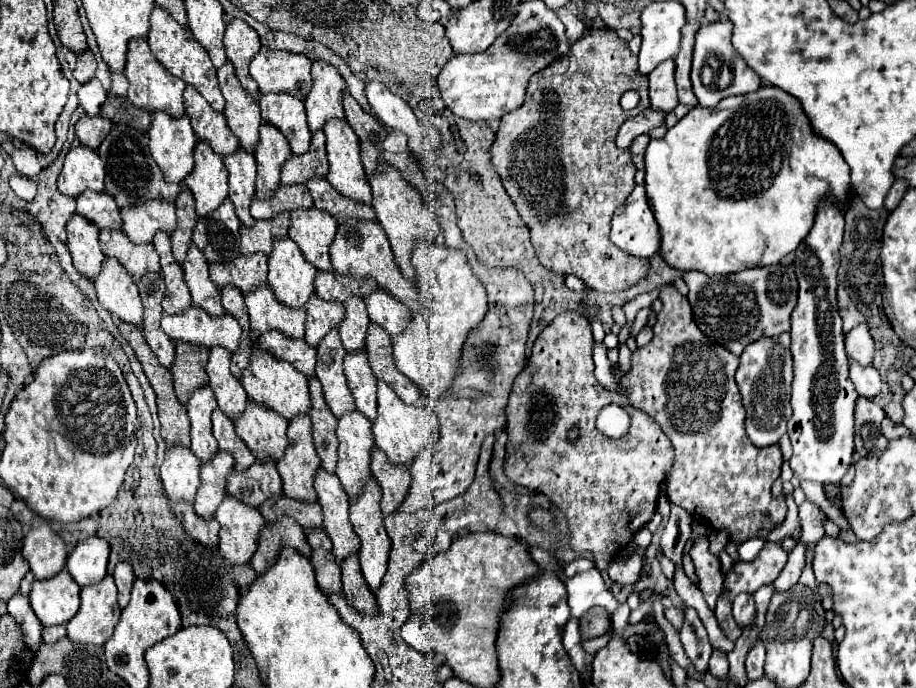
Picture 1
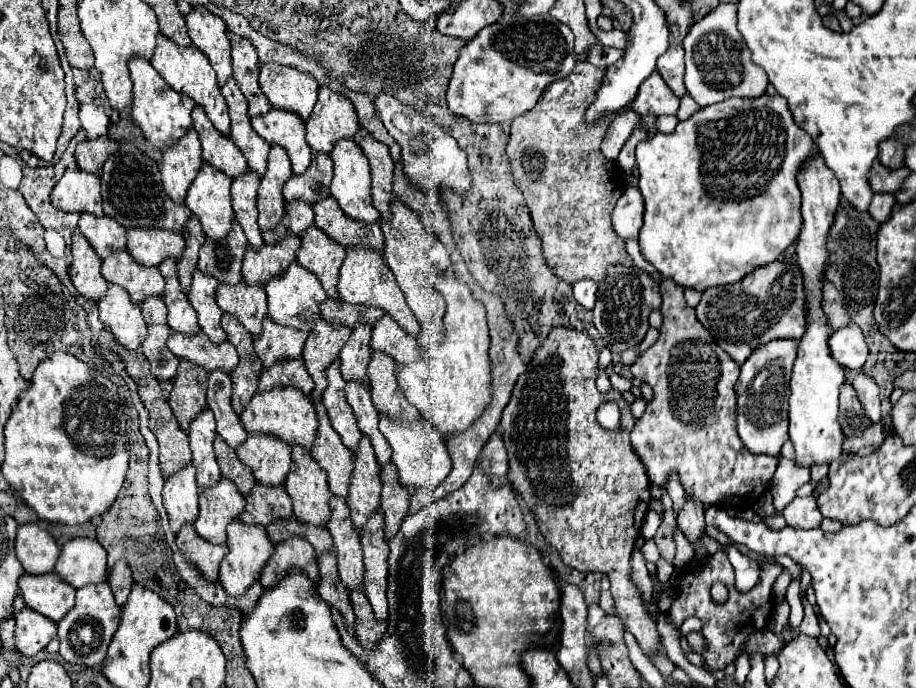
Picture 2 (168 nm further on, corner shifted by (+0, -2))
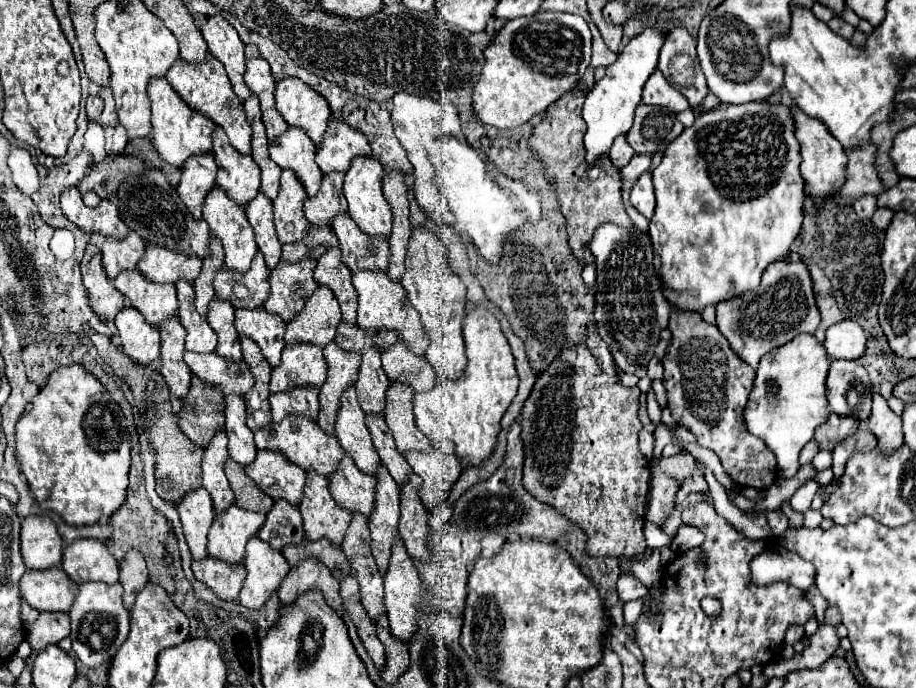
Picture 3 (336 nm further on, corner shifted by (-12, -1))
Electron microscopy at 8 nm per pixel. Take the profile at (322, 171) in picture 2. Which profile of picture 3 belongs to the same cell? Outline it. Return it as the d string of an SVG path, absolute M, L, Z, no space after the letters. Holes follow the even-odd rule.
M327 174L323 178L321 190L315 198L307 198L305 216L315 226L331 226L331 220L347 212L347 200L343 196L343 176Z

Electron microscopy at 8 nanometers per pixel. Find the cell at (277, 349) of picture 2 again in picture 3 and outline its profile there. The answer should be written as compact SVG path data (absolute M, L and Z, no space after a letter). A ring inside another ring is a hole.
M285 346L281 364L273 368L269 390L271 394L293 388L321 388L327 378L327 362L317 346Z

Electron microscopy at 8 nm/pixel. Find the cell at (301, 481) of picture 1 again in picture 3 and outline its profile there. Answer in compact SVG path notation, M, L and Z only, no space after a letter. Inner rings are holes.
M307 474L305 496L299 504L303 516L303 530L307 540L327 538L333 546L341 546L351 522L351 512L339 508L329 494L327 478Z

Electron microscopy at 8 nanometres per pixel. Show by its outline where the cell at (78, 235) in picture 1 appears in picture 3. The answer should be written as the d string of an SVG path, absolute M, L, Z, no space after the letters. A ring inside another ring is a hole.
M89 244L85 250L81 262L81 276L89 292L89 304L93 312L99 316L101 322L113 322L117 312L125 308L125 298L111 282L107 282L101 264L101 250L93 244Z

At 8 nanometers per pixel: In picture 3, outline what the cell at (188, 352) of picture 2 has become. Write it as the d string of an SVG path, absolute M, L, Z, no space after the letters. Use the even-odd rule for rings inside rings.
M185 352L185 364L205 384L219 386L223 396L237 394L243 398L255 382L245 362L225 362L225 358L219 358L219 354Z

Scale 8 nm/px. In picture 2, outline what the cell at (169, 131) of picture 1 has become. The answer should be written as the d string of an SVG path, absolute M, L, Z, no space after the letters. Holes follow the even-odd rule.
M191 127L179 141L163 151L163 159L159 161L163 187L171 199L179 203L185 199L189 185L201 169L201 163L201 145L195 129Z

